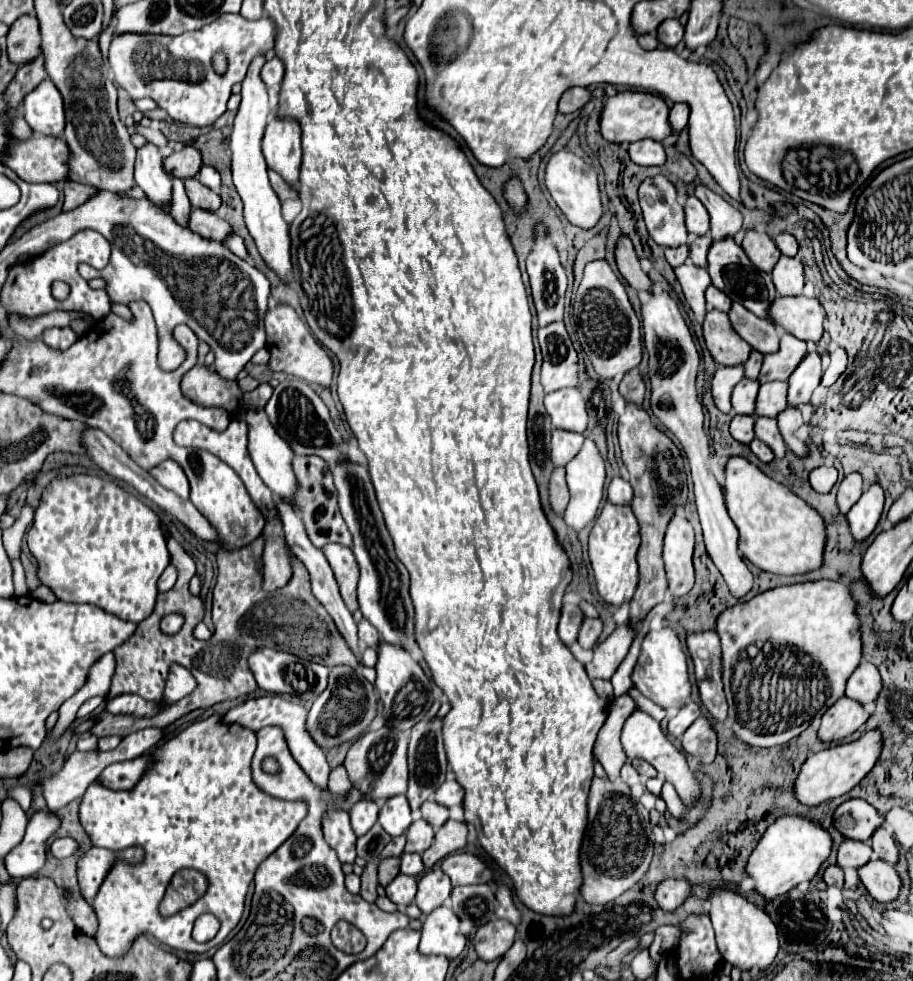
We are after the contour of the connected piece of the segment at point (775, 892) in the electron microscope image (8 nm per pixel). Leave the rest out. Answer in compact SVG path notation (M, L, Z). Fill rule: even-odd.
M796 815L780 817L766 829L756 849L750 853L746 873L754 879L754 891L766 901L774 901L786 895L798 883L810 881L818 873L818 867L824 863L824 859L830 855L830 847L830 835L816 823Z

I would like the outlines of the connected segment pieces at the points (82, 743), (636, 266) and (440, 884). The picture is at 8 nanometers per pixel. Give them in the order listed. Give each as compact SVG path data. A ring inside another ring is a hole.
M87 731L82 733L77 741L77 750L78 751L96 751L98 749L98 739L91 732Z
M622 233L618 243L616 243L616 249L614 249L614 257L616 257L616 265L618 265L618 271L620 275L638 291L650 291L650 279L648 275L640 269L640 263L638 263L638 257L634 253L634 247L632 247L632 241Z
M434 867L418 881L418 893L414 903L420 907L422 915L428 915L448 901L450 891L450 879L444 873L440 873L440 867Z

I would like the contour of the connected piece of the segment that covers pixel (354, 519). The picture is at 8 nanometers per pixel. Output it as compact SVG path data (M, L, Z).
M348 461L346 465L332 467L332 475L338 489L342 517L354 537L352 551L360 565L360 581L358 581L360 611L378 629L382 641L392 643L396 647L402 645L402 649L412 651L416 647L416 635L414 635L414 605L408 593L408 571L394 553L394 543L384 525L370 475L364 467L352 461Z

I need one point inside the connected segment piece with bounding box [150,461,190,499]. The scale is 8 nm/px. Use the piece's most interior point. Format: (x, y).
(169, 474)

